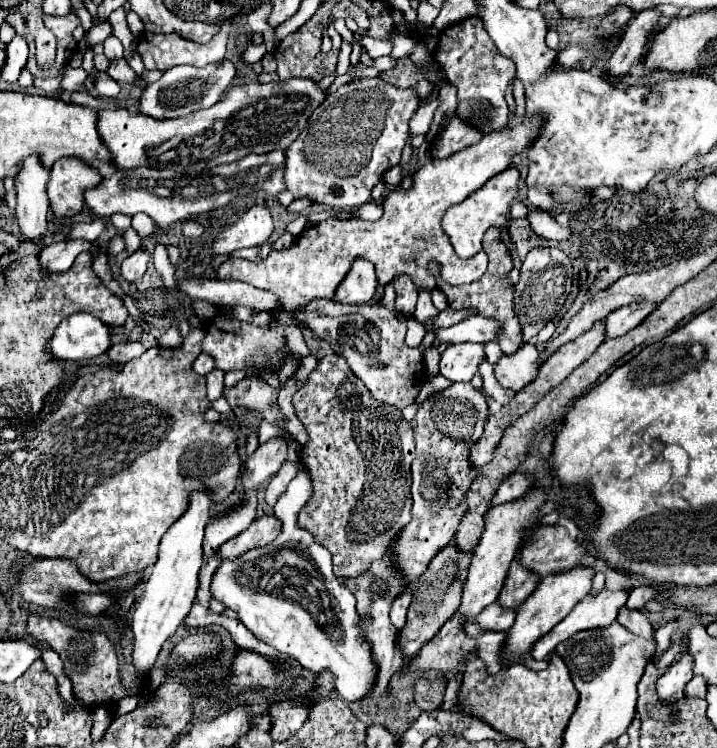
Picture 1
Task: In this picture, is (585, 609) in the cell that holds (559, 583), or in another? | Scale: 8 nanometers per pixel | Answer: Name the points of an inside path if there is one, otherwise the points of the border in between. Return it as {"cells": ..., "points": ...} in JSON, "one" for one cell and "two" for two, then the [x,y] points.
{"cells":"two","points":[[538,639],[540,639],[540,636],[546,635],[551,631],[557,623],[563,621],[571,612],[571,609],[583,597],[590,594]]}

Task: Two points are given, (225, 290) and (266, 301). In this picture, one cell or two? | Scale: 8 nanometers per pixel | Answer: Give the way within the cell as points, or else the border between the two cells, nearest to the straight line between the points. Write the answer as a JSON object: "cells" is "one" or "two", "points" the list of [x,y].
{"cells":"one","points":[[247,290]]}

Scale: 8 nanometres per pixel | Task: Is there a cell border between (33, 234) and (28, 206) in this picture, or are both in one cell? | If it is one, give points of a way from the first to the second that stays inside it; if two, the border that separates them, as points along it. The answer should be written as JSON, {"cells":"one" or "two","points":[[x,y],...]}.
{"cells":"one","points":[[33,220]]}

